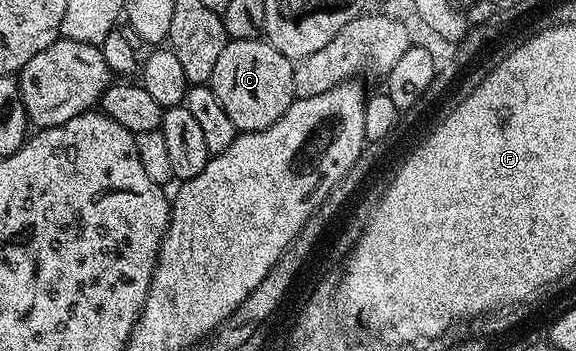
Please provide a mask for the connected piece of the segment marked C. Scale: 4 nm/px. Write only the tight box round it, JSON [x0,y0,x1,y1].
[211,39,296,131]

